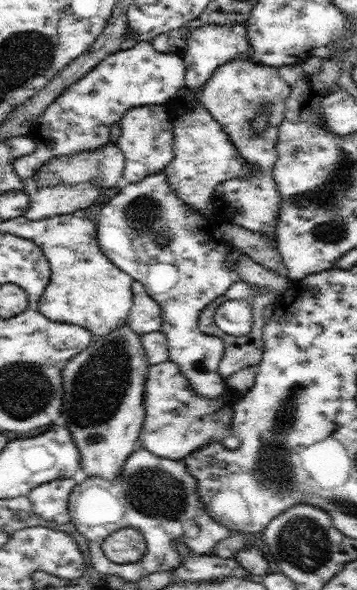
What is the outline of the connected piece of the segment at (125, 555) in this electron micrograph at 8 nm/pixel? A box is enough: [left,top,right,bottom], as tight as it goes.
[102,527,148,565]

